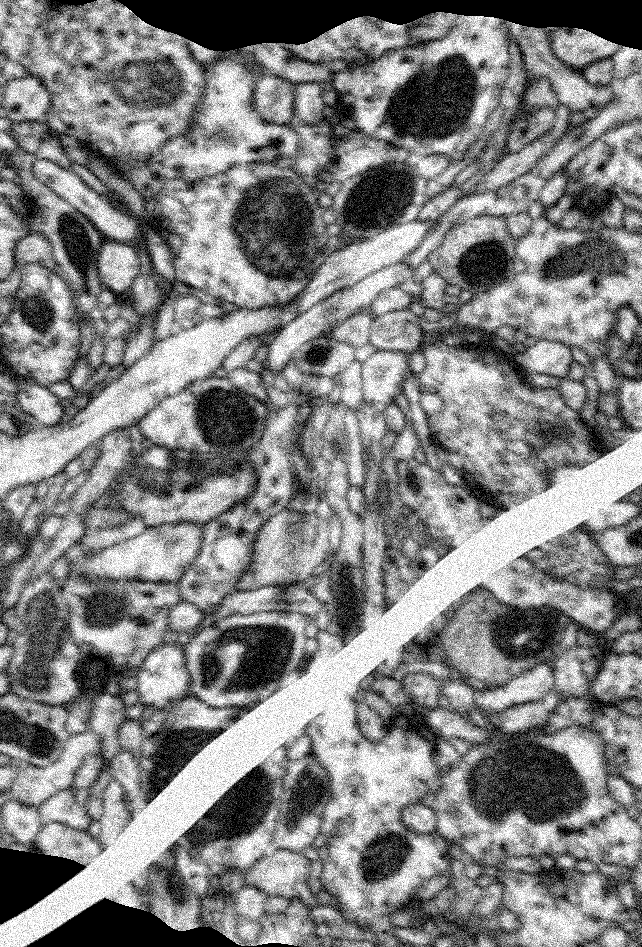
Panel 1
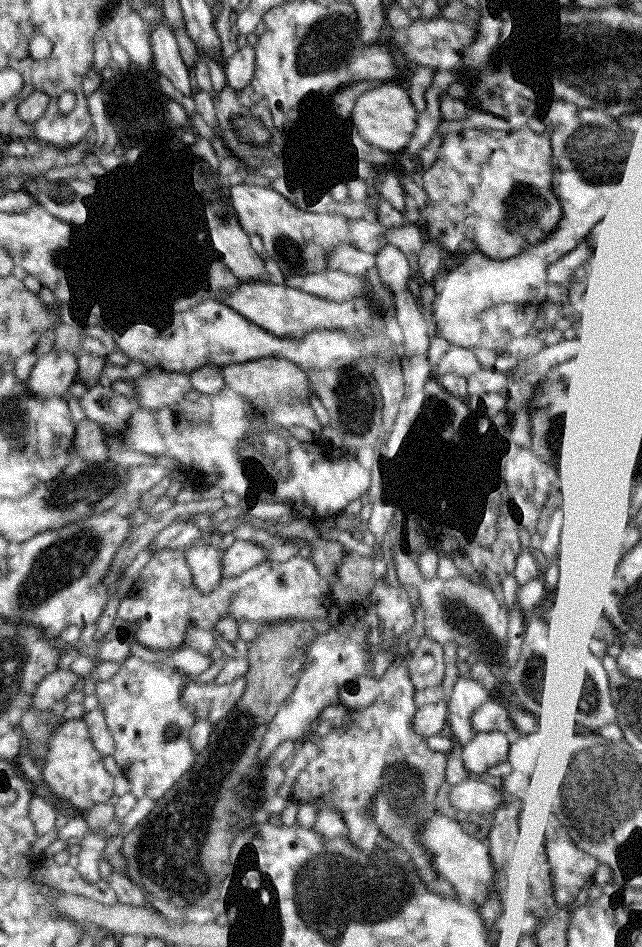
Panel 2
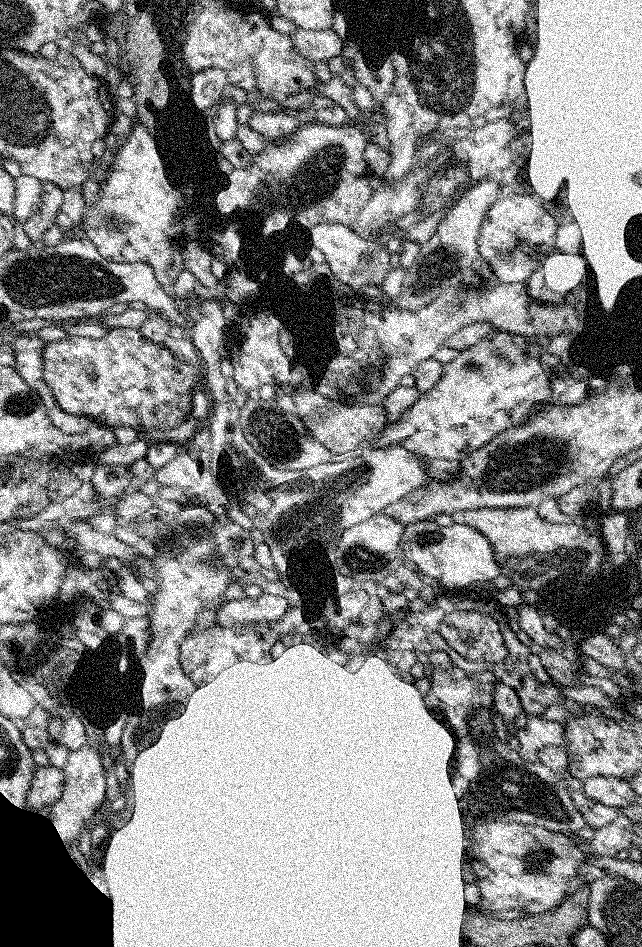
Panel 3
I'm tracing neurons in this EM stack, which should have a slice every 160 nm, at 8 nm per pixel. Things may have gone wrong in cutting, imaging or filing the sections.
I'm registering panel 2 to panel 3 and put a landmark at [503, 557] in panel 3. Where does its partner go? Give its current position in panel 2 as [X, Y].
[206, 186]

